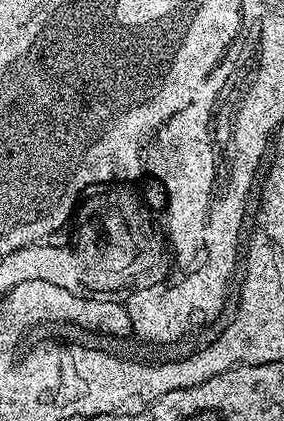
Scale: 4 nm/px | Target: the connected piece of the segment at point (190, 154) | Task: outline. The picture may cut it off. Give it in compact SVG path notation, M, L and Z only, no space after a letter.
M226 43L226 51L218 55L218 63L206 71L206 79L198 83L198 91L178 107L178 111L170 111L142 143L138 143L138 175L142 171L154 171L158 179L148 189L148 197L160 197L170 191L170 203L206 203L208 187L212 179L212 157L210 157L210 140L214 138L212 131L212 115L218 107L232 75L229 65L230 43Z

